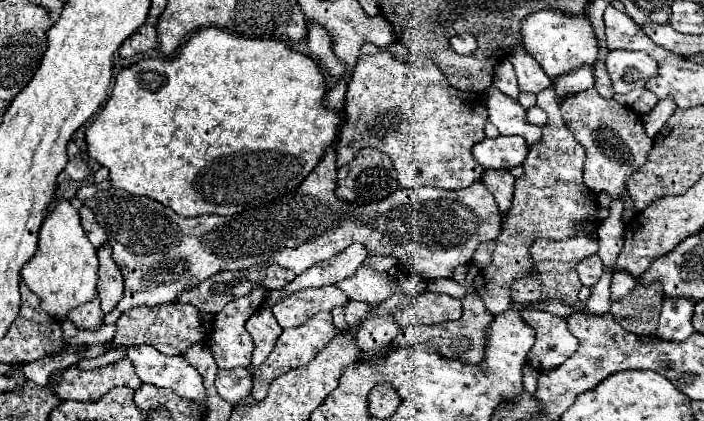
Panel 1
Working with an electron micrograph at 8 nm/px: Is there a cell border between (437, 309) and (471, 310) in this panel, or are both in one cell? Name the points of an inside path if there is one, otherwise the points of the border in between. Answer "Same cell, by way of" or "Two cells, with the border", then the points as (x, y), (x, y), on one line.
Two cells, with the border (402, 329), (411, 326), (430, 326), (433, 324), (440, 324), (445, 322), (456, 322), (458, 319), (462, 318), (461, 299)

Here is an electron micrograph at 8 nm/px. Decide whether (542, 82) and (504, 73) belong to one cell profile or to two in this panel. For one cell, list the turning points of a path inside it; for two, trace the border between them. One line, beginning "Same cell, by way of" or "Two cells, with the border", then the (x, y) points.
Two cells, with the border (507, 57), (508, 61), (512, 63), (514, 71), (516, 71), (516, 77), (518, 79), (518, 85), (520, 87), (521, 92)

